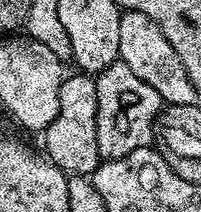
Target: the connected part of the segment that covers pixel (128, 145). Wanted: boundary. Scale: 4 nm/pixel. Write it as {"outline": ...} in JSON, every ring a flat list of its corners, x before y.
{"outline":[[114,62,95,76,98,89,98,149,101,160,126,157,134,149,142,149,153,142,156,119,162,110,160,95,142,81,122,62]]}

